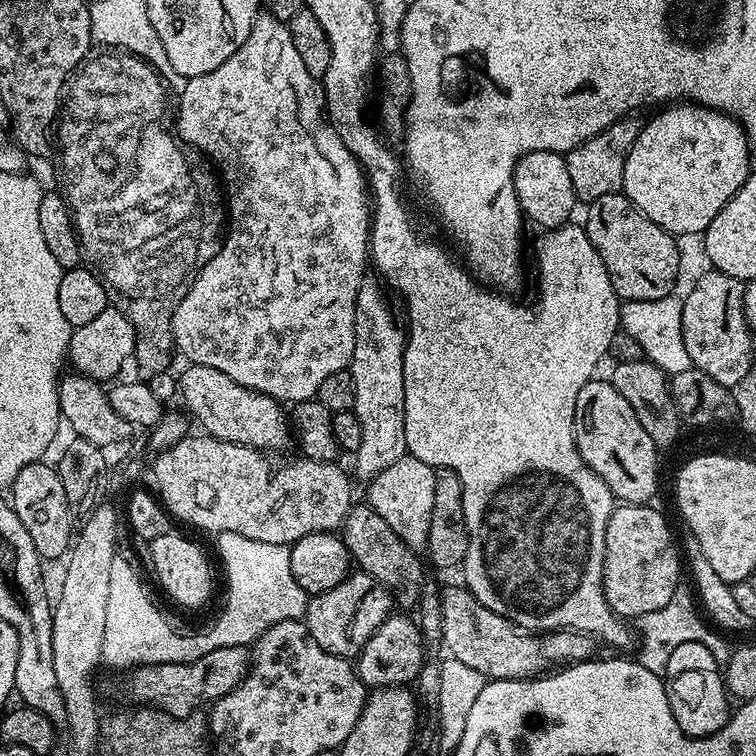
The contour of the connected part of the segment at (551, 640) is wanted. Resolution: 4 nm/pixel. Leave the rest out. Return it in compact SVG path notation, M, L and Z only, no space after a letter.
M463 586L448 589L445 587L439 595L442 610L442 634L444 635L443 647L452 651L449 652L451 659L478 670L478 674L482 674L488 680L531 680L569 664L580 664L593 655L592 643L594 640L589 633L571 630L543 634L526 632L517 624L507 620L502 614L494 614L490 610L486 610L486 606L478 603L474 594Z

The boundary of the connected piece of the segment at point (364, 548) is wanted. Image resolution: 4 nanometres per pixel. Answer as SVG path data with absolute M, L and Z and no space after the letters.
M360 502L360 505L357 503L350 508L343 522L342 539L355 567L373 576L377 582L393 593L397 605L412 606L417 603L420 588L426 581L425 565L421 557L414 550L410 550L410 546L406 546L406 542L402 542L402 538L398 538L394 530L390 530L390 526L386 526L386 521L378 518L378 514L369 508L367 503Z

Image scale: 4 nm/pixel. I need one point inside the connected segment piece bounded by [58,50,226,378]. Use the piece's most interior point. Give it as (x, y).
(146, 208)

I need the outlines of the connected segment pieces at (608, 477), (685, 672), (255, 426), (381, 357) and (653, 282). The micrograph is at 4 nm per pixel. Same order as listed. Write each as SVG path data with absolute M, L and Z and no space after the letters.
M600 379L589 380L586 386L582 386L576 399L572 427L576 431L576 449L584 459L584 465L606 484L617 501L626 504L648 504L656 492L656 443L650 438L650 434L646 434L646 430L642 430L642 422L638 422L634 410L630 410L630 402L626 402L626 398L622 398L622 394L614 390L611 382Z
M686 644L670 654L668 668L663 672L664 689L674 714L674 722L687 736L713 736L726 726L730 715L730 693L713 652L701 644Z
M193 363L187 367L178 376L178 396L181 401L184 399L183 407L190 413L191 419L195 423L197 420L207 435L222 442L259 448L272 454L286 447L288 440L290 444L290 420L285 409L284 412L280 409L283 408L281 401L246 386L238 386L238 382L222 374L222 370Z
M364 282L358 290L354 314L354 354L350 365L354 382L352 411L356 413L358 426L362 426L362 446L358 446L354 454L354 476L361 482L374 479L379 472L386 470L386 466L394 466L394 462L398 462L398 458L408 452L404 385L406 332L401 321L400 324L396 321L396 316L384 297L385 289L379 283L376 284Z
M623 191L602 194L602 198L587 205L588 217L582 220L584 233L590 238L598 258L610 274L610 286L614 286L621 301L657 300L673 295L676 279L680 276L680 248L677 237L662 230L646 214L632 205Z

